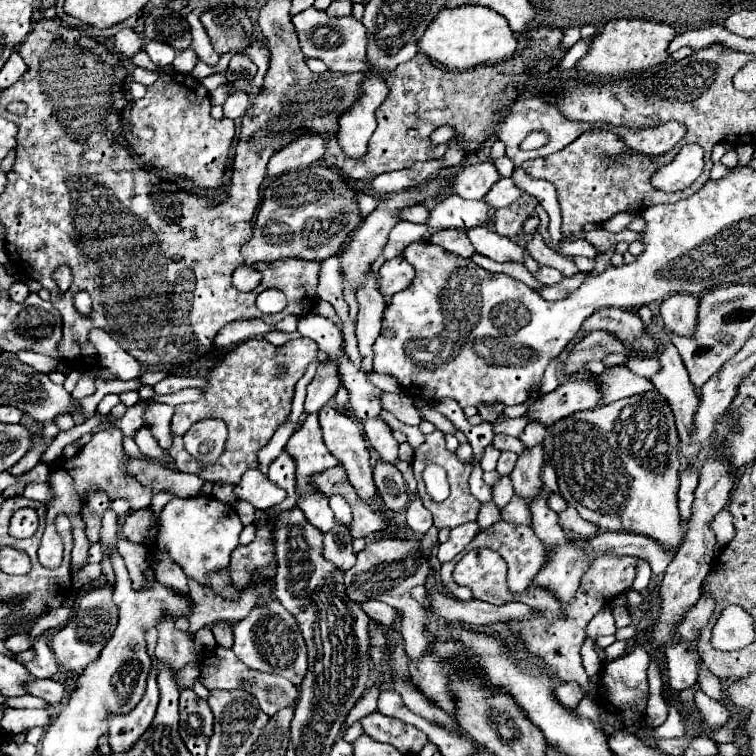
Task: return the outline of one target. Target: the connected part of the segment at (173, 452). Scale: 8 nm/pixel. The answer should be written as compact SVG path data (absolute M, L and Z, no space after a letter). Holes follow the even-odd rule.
M301 338L291 340L281 348L273 348L265 340L247 340L235 350L231 350L213 372L213 384L205 388L205 396L193 404L180 404L175 407L171 420L171 436L173 444L169 448L169 456L175 462L175 468L181 472L195 472L203 480L209 482L231 482L237 484L247 468L257 466L257 452L263 448L275 428L287 420L291 412L293 388L297 380L305 374L311 362L317 362L317 344L313 340ZM279 364L287 364L287 376L275 378L275 368ZM219 418L229 428L229 442L225 444L225 454L209 468L203 468L195 458L191 458L183 448L183 434L199 420Z

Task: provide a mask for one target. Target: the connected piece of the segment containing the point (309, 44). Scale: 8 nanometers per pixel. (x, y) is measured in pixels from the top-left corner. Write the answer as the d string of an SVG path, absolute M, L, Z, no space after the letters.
M307 8L293 16L293 24L299 36L299 46L305 58L319 58L323 60L331 72L361 72L367 68L365 64L365 26L349 18L329 18L325 12L315 8Z

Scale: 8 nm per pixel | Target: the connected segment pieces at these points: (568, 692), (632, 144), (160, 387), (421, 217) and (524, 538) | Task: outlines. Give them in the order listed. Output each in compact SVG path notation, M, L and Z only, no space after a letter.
M563 682L563 684L555 686L555 698L567 708L575 708L583 696L585 696L583 690L573 682L567 682L567 684Z
M675 122L647 130L629 130L613 126L613 132L625 142L627 148L633 148L641 154L665 154L685 136L683 124Z
M171 375L158 382L153 388L155 393L165 395L178 392L185 388L204 388L207 385L207 377Z
M419 204L419 206L409 208L407 212L403 212L401 218L411 220L411 222L427 222L427 220L429 220L429 208L423 206L423 204Z
M495 522L491 528L479 532L467 546L463 552L469 552L471 548L491 548L497 550L501 554L505 554L505 562L509 566L509 576L507 576L507 586L511 590L511 594L523 594L531 580L535 578L535 574L549 562L549 550L547 546L537 538L537 534L533 532L531 526L515 526L515 524L507 524L507 522Z

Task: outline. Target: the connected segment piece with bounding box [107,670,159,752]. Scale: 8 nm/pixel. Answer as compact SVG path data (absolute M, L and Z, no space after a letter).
M151 670L147 678L147 690L131 712L127 714L111 714L107 721L109 724L109 744L113 752L129 752L137 740L145 734L145 730L151 726L159 702L159 688L157 688L157 672Z

